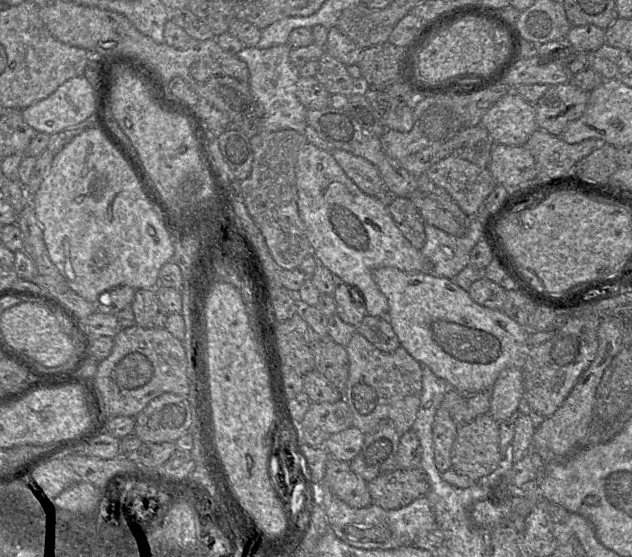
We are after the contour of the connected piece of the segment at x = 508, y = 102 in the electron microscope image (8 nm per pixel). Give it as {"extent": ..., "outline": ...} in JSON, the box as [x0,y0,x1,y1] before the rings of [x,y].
{"extent":[480,92,538,146],"outline":[[[515,92],[499,99],[480,123],[495,144],[523,146],[538,129],[534,104]]]}

